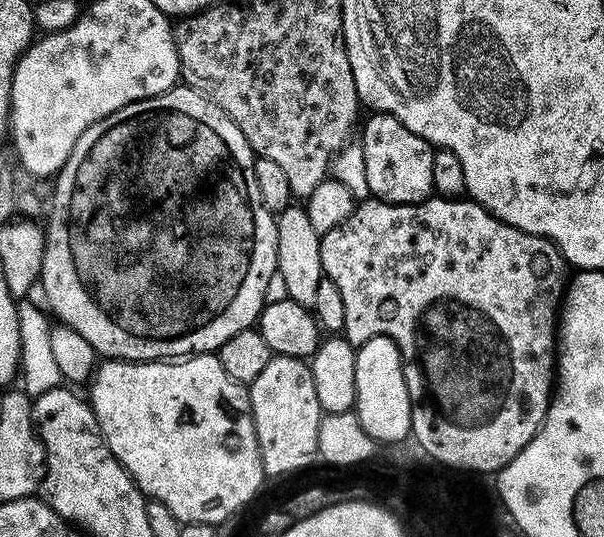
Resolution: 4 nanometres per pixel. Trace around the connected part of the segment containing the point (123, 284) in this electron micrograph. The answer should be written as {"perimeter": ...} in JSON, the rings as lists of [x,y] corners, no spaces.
{"perimeter":[[[182,83],[176,84],[175,88],[165,91],[156,97],[146,97],[140,101],[129,103],[125,107],[113,111],[109,116],[102,117],[97,123],[90,125],[77,139],[77,143],[67,157],[66,163],[59,168],[58,174],[54,178],[54,181],[56,180],[55,194],[51,197],[51,210],[48,208],[45,213],[47,221],[45,220],[45,232],[43,234],[43,275],[41,286],[49,299],[48,307],[50,312],[52,314],[55,313],[56,318],[54,317],[54,320],[68,325],[73,331],[77,331],[77,335],[81,335],[81,339],[85,339],[85,343],[89,343],[89,347],[93,347],[100,358],[133,361],[136,363],[162,361],[164,359],[186,359],[194,357],[196,353],[215,353],[225,343],[229,343],[229,339],[233,339],[233,335],[252,328],[259,320],[259,312],[263,310],[266,299],[265,291],[269,281],[277,277],[276,218],[267,210],[265,203],[261,203],[261,191],[257,191],[257,179],[253,175],[255,159],[255,153],[249,147],[245,135],[241,135],[241,127],[237,127],[237,123],[233,123],[233,119],[229,119],[229,115],[225,115],[225,111],[221,111],[221,107],[217,107],[217,103],[213,103],[206,95],[198,93],[196,89],[188,89]]]}

